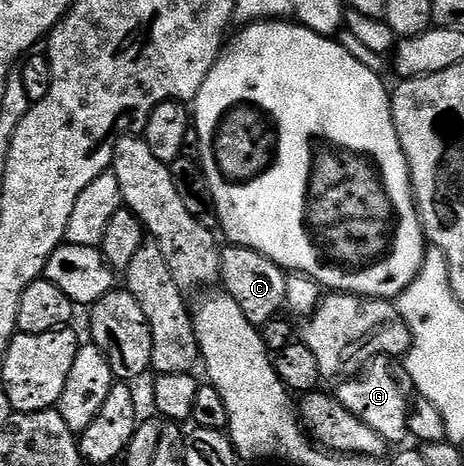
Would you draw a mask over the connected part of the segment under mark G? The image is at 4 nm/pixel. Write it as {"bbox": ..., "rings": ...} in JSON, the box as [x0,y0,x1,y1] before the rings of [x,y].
{"bbox":[335,356,414,445],"rings":[[[375,356],[360,375],[339,381],[335,388],[336,401],[358,422],[370,426],[374,434],[384,439],[385,445],[400,444],[409,439],[408,413],[414,403],[414,389],[408,369],[397,363],[393,357]]]}

